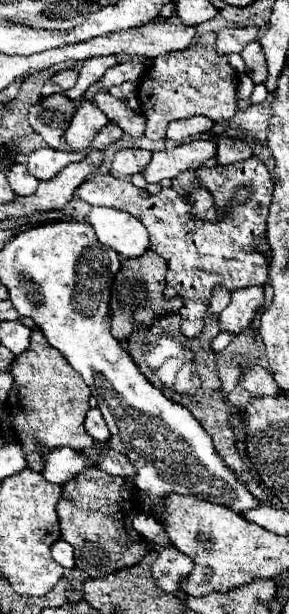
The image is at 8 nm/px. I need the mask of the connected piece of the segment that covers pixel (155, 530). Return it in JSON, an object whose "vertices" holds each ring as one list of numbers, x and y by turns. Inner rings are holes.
{"vertices":[[147,513,137,515,137,519,133,521,133,525,135,525,135,529,137,529,143,537,149,537,151,541,155,541,155,543,159,543,159,545,165,545,165,547,171,547,171,545,173,545,171,539,169,539,169,535,165,533,163,525,157,523,151,515,147,515]]}

